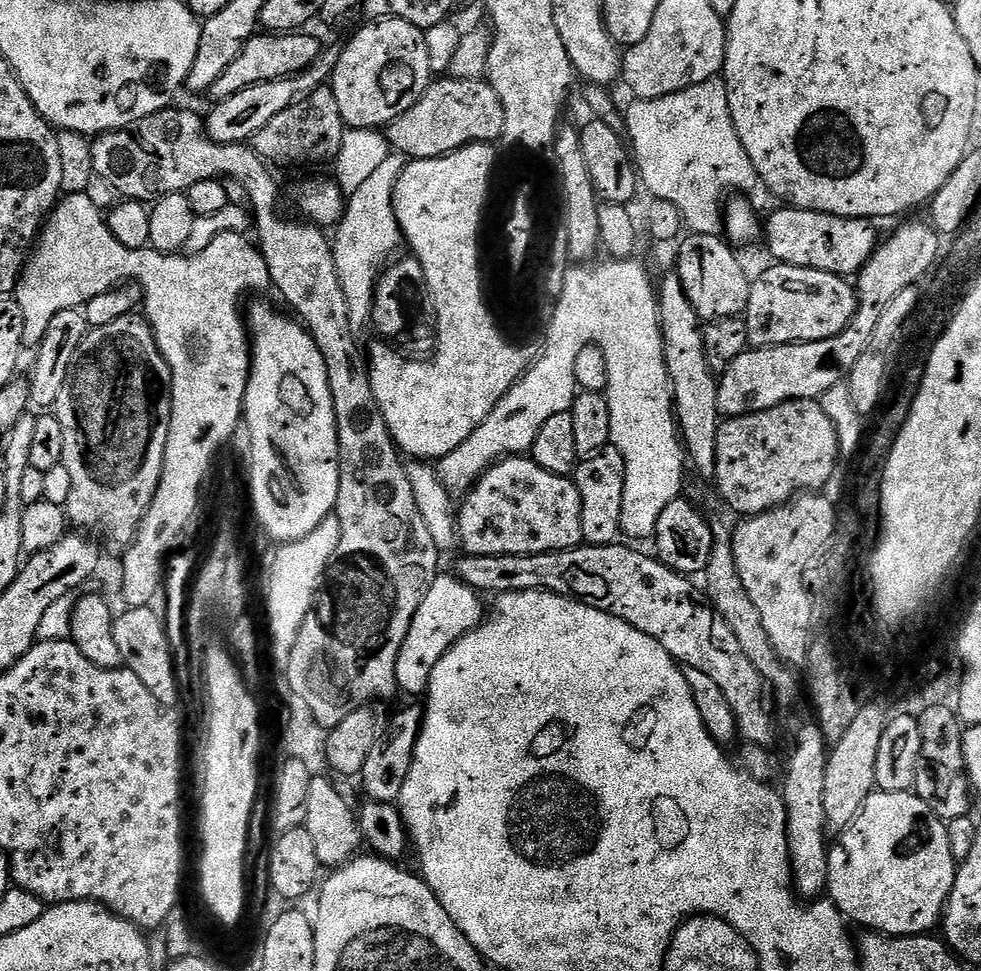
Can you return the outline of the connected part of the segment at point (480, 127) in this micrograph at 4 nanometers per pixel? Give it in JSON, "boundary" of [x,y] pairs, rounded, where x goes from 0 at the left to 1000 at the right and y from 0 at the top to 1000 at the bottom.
{"boundary":[[[449,80],[436,88],[422,110],[396,128],[393,139],[401,158],[421,165],[433,165],[466,157],[477,148],[509,145],[514,139],[515,126],[512,101],[504,97],[504,89],[499,89],[496,81]]]}

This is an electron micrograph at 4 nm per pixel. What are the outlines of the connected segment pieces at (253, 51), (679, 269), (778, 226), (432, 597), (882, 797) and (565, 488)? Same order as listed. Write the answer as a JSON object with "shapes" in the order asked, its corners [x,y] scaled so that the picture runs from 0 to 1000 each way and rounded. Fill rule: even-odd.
{"shapes":[[[[313,32],[295,33],[293,35],[262,35],[256,37],[249,50],[239,60],[239,64],[224,77],[222,84],[214,89],[211,98],[223,105],[239,101],[243,93],[251,93],[263,84],[279,84],[280,81],[292,81],[312,73],[326,58],[328,44],[322,37],[313,37]]],[[[706,239],[692,248],[687,280],[695,290],[695,299],[699,299],[699,307],[703,307],[703,315],[707,315],[716,332],[757,326],[767,295],[749,258],[751,256],[737,242]]],[[[795,212],[781,227],[783,260],[788,269],[814,276],[829,276],[849,280],[851,284],[869,286],[895,254],[893,239],[885,227],[872,227],[865,222],[847,222],[841,218],[827,218],[821,214]]],[[[463,591],[445,592],[444,598],[434,608],[434,616],[430,616],[430,624],[422,632],[422,641],[418,641],[418,649],[414,653],[414,661],[410,661],[410,669],[404,683],[404,706],[409,714],[417,713],[420,719],[431,714],[436,706],[436,699],[446,686],[446,682],[469,658],[484,648],[494,633],[495,626],[489,623],[490,611],[475,604]]],[[[893,814],[883,822],[883,826],[877,837],[871,842],[871,847],[866,847],[864,852],[851,862],[850,868],[844,874],[844,913],[842,919],[848,930],[852,932],[852,936],[860,940],[870,953],[872,953],[871,951],[878,952],[878,957],[899,960],[902,964],[941,964],[949,961],[953,952],[955,955],[959,951],[962,930],[965,929],[968,917],[972,912],[976,893],[977,887],[972,884],[972,880],[968,880],[965,848],[954,840],[952,834],[948,830],[944,830],[944,826],[940,826],[940,822],[934,820],[933,815],[898,816]]],[[[537,469],[520,470],[496,482],[483,502],[468,516],[465,531],[467,560],[478,573],[499,571],[557,571],[592,563],[593,517],[586,497],[580,491],[552,484]]]]}

